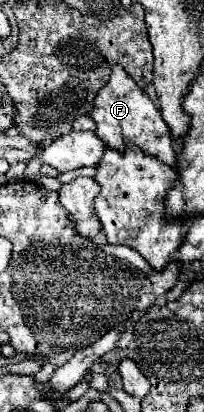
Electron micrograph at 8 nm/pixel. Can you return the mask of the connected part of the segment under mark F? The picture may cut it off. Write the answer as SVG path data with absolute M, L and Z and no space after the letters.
M113 65L111 79L97 93L97 97L93 101L93 111L89 113L89 117L97 125L97 129L95 129L97 137L101 137L101 141L105 141L107 147L121 149L123 141L127 139L127 141L139 145L143 153L149 153L149 155L157 157L165 165L169 165L169 167L175 165L177 155L175 155L175 149L173 149L169 127L165 125L159 109L153 105L149 95L143 89L137 87L137 83L123 71L121 65Z

